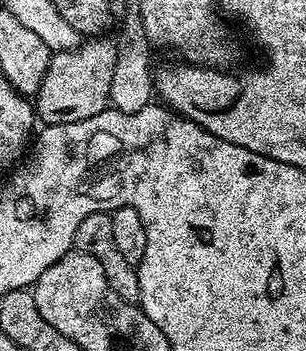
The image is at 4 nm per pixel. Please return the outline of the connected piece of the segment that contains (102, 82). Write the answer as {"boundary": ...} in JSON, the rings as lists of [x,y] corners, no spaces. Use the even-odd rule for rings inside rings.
{"boundary":[[[99,36],[83,41],[74,50],[51,53],[38,93],[32,98],[39,123],[48,126],[76,124],[76,120],[88,120],[88,116],[96,116],[107,110],[110,106],[112,72],[118,59],[118,46],[108,39]]]}

